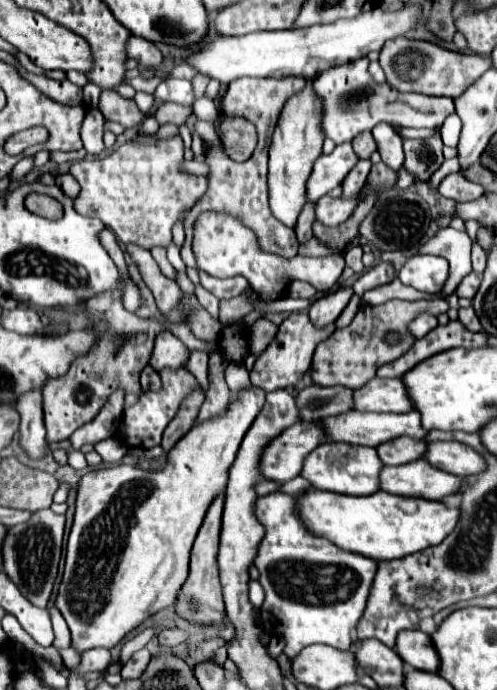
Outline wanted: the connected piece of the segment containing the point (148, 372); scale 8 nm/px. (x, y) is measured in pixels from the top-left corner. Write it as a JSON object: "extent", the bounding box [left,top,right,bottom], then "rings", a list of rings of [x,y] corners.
{"extent":[140,365,160,391],"rings":[[[148,365],[144,367],[142,375],[140,375],[140,383],[142,383],[142,391],[152,391],[152,389],[160,389],[160,377],[158,373]]]}

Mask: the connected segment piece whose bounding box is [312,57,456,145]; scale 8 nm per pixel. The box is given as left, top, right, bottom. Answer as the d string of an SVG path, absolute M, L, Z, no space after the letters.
M358 59L340 69L330 69L314 79L312 89L314 95L322 103L322 131L324 137L332 139L336 145L344 141L352 141L356 135L370 131L374 125L386 121L398 127L414 127L414 129L438 129L444 119L452 115L454 101L448 97L430 97L420 93L402 93L394 89L390 83L376 83L368 73L368 59Z

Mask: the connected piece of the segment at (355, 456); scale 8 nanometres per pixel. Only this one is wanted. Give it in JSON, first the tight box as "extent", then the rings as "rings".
{"extent":[302,441,384,495],"rings":[[[332,441],[328,445],[320,445],[320,449],[308,455],[308,461],[304,461],[302,477],[322,491],[334,491],[344,495],[368,495],[368,493],[380,491],[382,469],[384,469],[384,463],[378,457],[374,447],[360,447],[360,445]]]}

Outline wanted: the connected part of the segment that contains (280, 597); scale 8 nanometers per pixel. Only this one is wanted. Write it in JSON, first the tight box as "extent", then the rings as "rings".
{"extent":[254,493,378,659],"rings":[[[270,493],[266,497],[258,497],[256,501],[256,515],[262,525],[266,525],[266,537],[258,549],[258,557],[254,565],[260,571],[260,585],[264,587],[266,599],[260,607],[260,621],[262,629],[272,635],[282,635],[286,639],[284,653],[292,659],[296,657],[304,647],[324,643],[338,649],[350,649],[352,645],[352,631],[356,629],[366,599],[374,581],[374,575],[378,571],[378,563],[370,557],[344,551],[336,547],[326,537],[310,533],[300,517],[298,511],[298,495],[288,493]]]}

